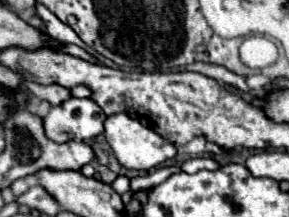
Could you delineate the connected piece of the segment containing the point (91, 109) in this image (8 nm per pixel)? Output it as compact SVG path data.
M68 98L52 106L44 124L46 136L54 142L90 140L104 132L106 114L92 98Z

